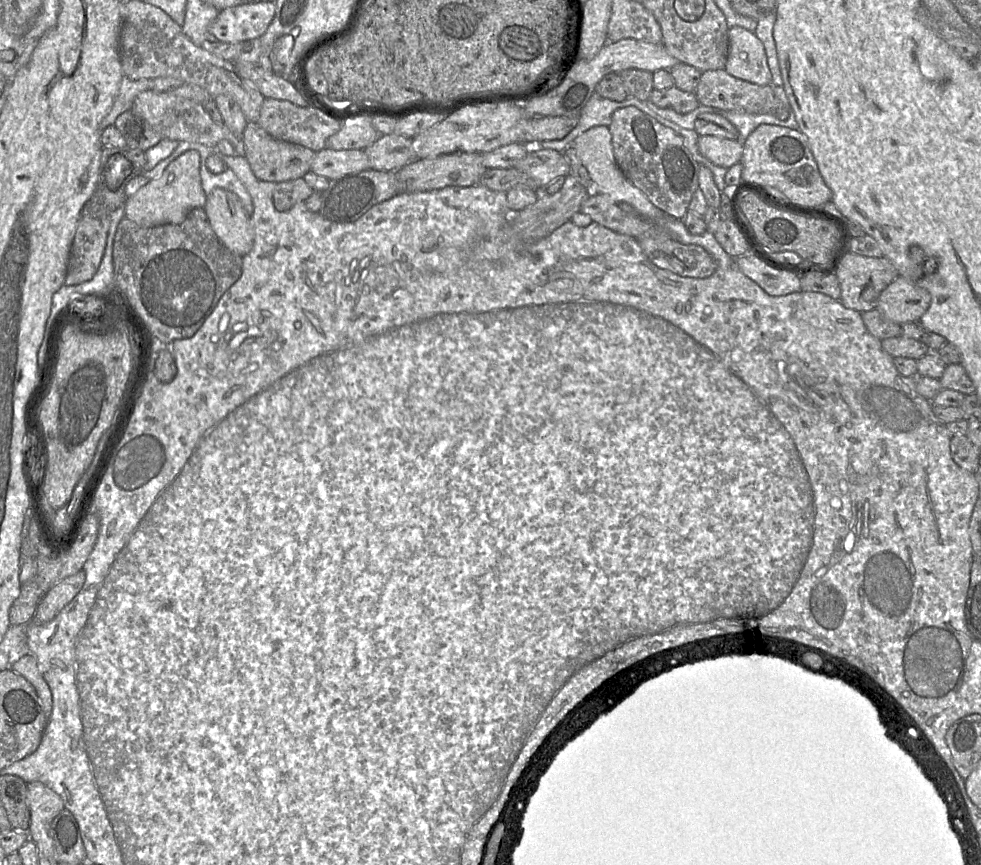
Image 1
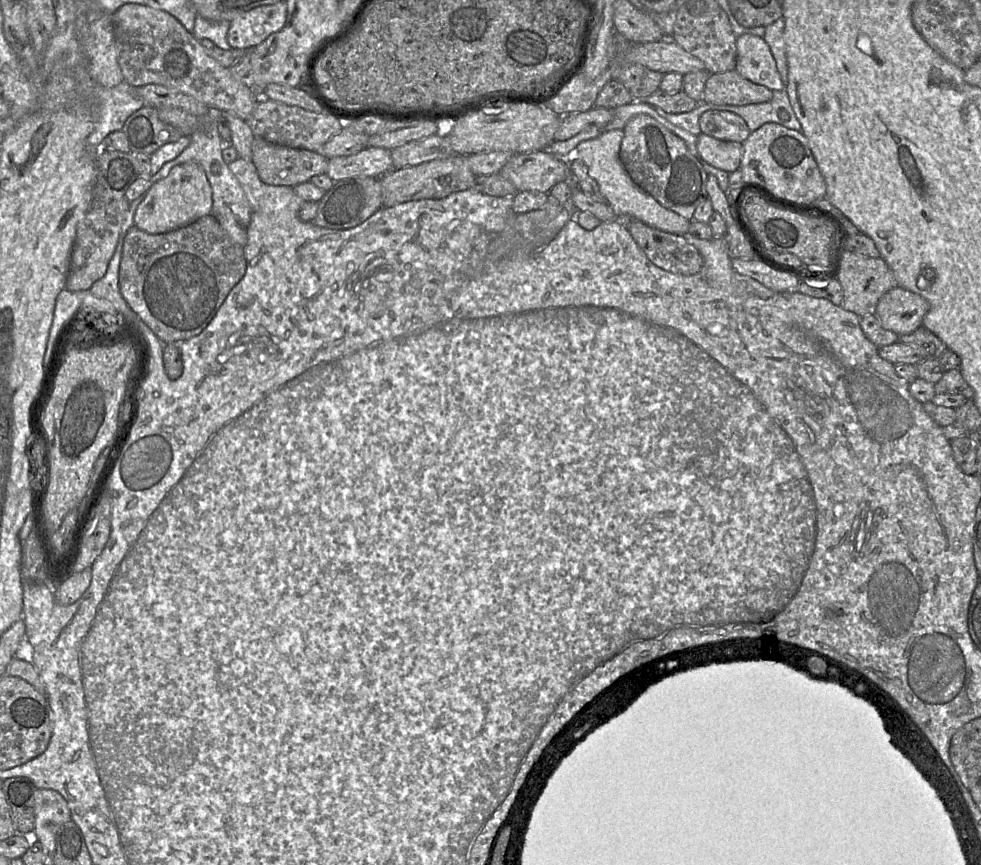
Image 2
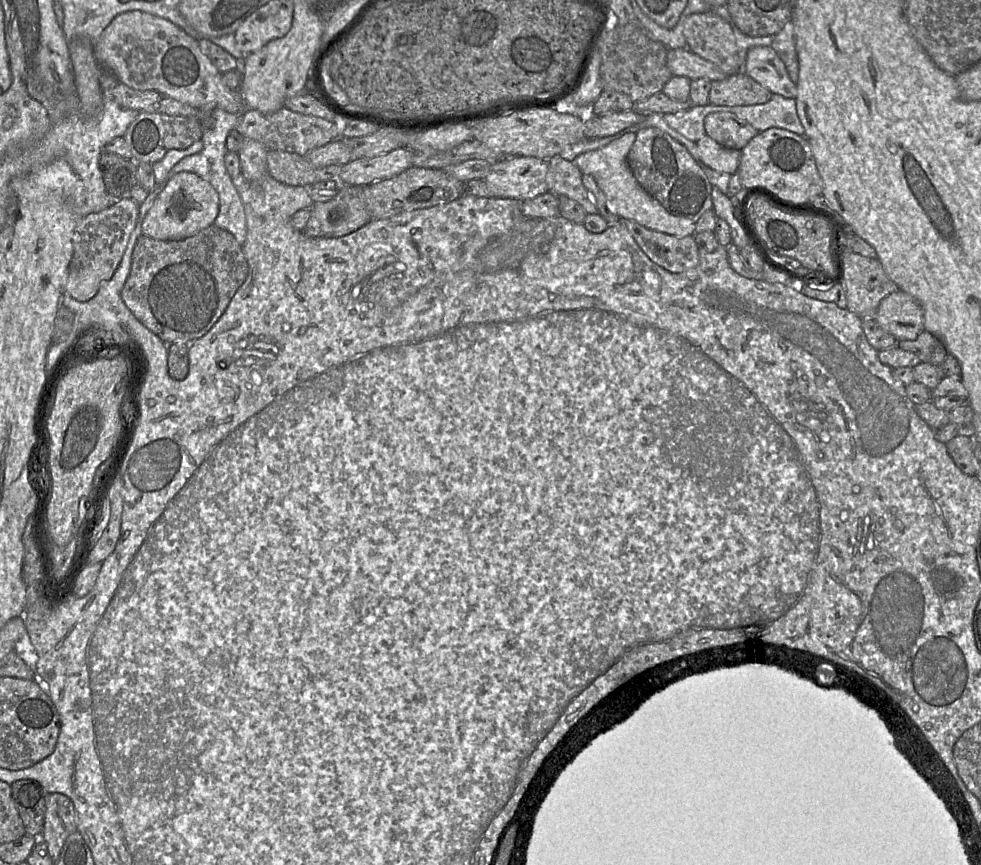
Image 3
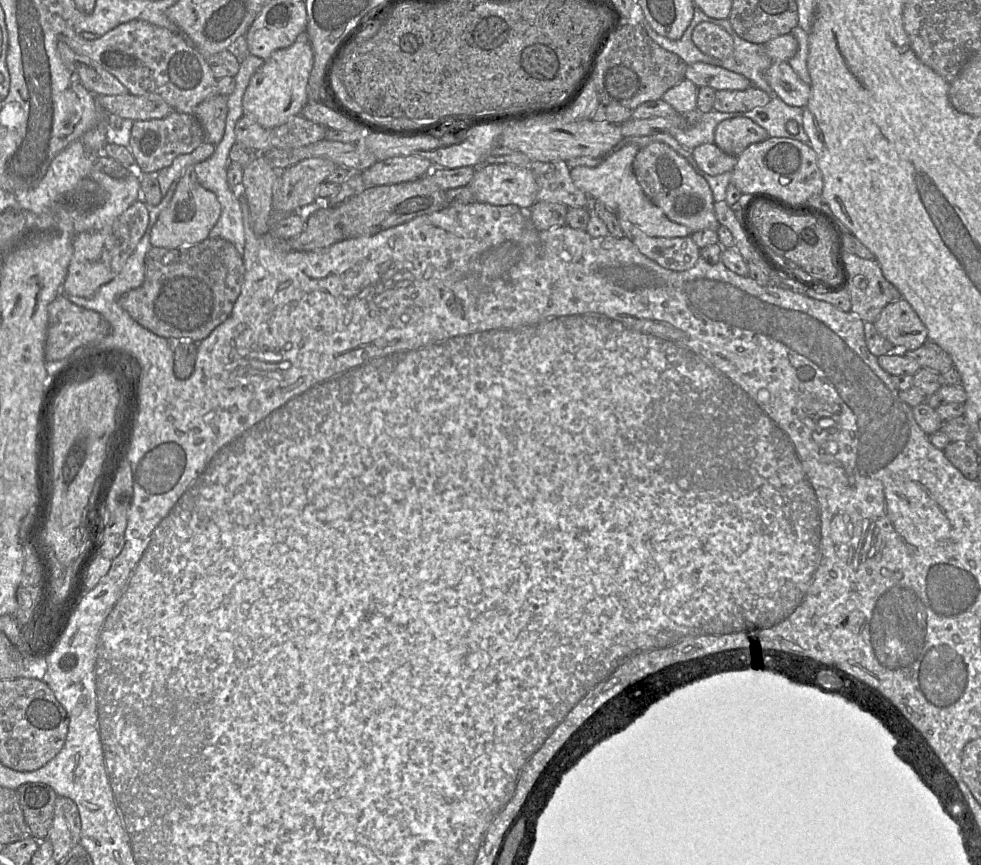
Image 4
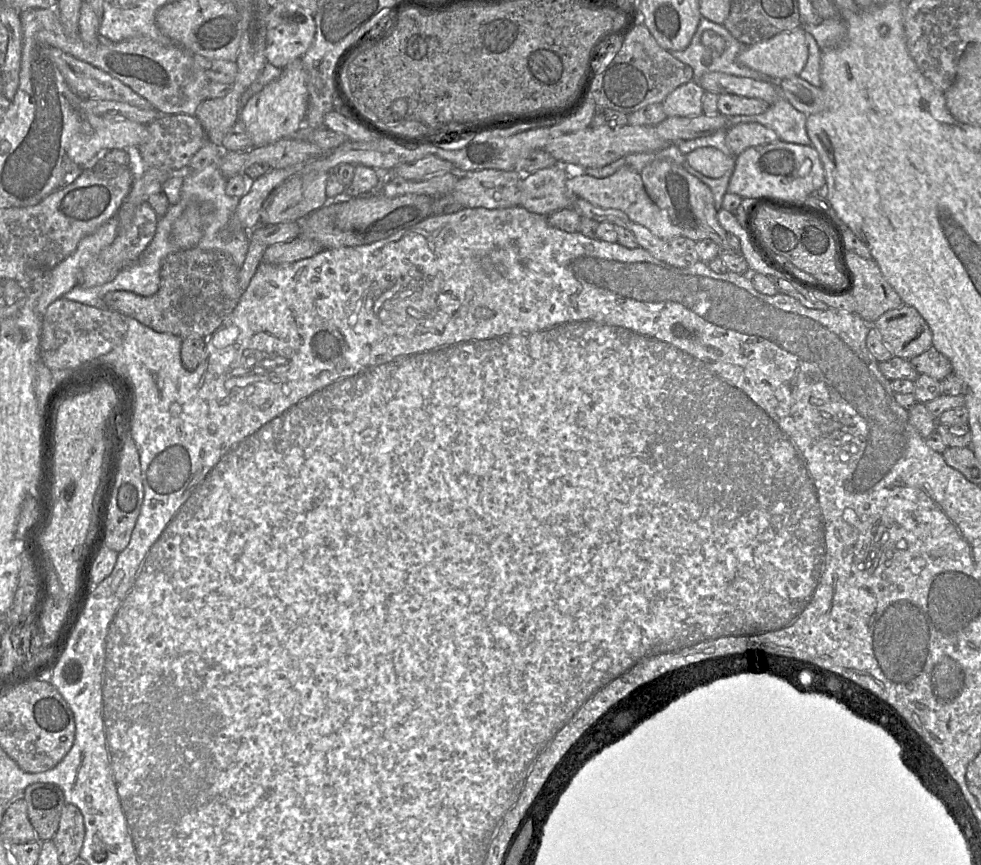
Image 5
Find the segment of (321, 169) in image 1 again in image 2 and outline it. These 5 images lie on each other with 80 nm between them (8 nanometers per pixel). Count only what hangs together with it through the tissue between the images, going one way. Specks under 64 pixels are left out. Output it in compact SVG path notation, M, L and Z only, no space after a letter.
M366 147L354 155L329 159L327 175L339 181L360 176L381 177L393 169L391 150Z

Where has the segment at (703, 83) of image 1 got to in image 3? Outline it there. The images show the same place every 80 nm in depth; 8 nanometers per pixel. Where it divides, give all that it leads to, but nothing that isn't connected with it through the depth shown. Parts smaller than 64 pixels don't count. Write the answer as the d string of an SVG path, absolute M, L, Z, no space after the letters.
M745 73L711 81L709 104L714 106L748 106L767 103L772 93Z

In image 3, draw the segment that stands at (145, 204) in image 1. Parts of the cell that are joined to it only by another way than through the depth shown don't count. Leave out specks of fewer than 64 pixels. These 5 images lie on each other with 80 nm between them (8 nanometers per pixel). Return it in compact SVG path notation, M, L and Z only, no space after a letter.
M182 171L159 187L153 204L141 221L143 235L157 240L182 240L214 224L219 213L219 197L209 182L195 173Z

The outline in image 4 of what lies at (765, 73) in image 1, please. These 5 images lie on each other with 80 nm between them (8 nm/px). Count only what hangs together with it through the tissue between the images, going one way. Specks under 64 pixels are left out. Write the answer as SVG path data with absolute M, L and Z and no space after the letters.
M772 62L766 80L774 95L787 105L804 108L810 98L810 85L802 81L788 62Z

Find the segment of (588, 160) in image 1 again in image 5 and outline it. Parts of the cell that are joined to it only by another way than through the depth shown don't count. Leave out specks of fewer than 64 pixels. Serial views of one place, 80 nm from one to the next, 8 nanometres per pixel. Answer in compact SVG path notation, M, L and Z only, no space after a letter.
M621 167L614 174L606 178L595 178L590 175L569 171L566 185L575 198L584 199L600 208L620 210L630 221L647 228L653 235L659 238L682 236L681 229L674 225L668 215L650 199L644 189L640 174L631 168Z

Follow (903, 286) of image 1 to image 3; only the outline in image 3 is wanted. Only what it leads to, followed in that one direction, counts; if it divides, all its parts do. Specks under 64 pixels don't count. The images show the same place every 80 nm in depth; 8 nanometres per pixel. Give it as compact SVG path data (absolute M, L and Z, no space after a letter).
M898 290L880 302L875 316L877 324L898 341L914 340L924 330L920 303L910 294Z

